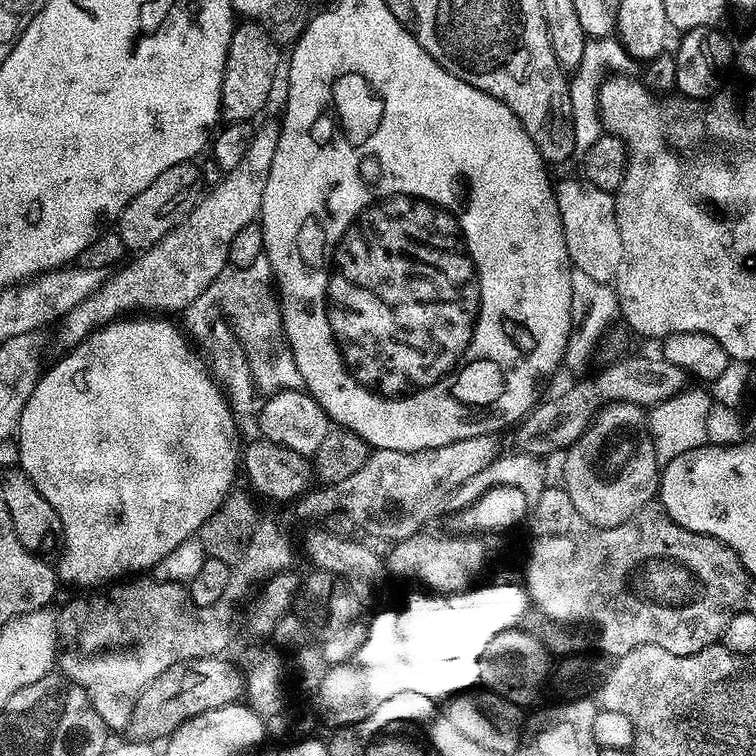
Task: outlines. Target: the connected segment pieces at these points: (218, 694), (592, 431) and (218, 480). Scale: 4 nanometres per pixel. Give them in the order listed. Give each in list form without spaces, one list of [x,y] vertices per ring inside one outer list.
[[[223,655],[207,656],[187,660],[166,670],[146,690],[140,692],[134,714],[130,714],[127,735],[132,735],[129,737],[136,742],[160,742],[178,730],[178,726],[206,710],[218,710],[218,706],[230,706],[243,701],[246,696],[245,673],[241,669],[239,672],[230,661],[224,659],[228,658]]]
[[[608,402],[588,428],[563,453],[562,487],[570,494],[574,510],[599,528],[613,528],[637,516],[657,499],[662,462],[656,456],[648,429],[648,412],[639,404]]]
[[[136,314],[131,318],[117,318],[112,323],[97,328],[82,343],[71,345],[67,349],[68,353],[49,372],[47,369],[41,375],[34,386],[34,394],[30,394],[20,415],[19,467],[23,475],[27,476],[30,482],[34,482],[34,486],[38,486],[38,494],[42,494],[42,498],[46,498],[50,506],[54,506],[54,514],[58,514],[62,533],[58,576],[63,583],[65,580],[68,584],[77,584],[80,587],[77,589],[80,590],[107,586],[133,574],[147,573],[144,572],[147,568],[148,571],[155,569],[156,564],[162,562],[166,554],[170,554],[170,550],[174,550],[182,542],[193,539],[199,533],[206,518],[210,518],[210,514],[214,514],[214,510],[222,506],[228,493],[233,491],[235,484],[232,483],[236,480],[236,472],[238,476],[242,468],[242,439],[240,440],[240,432],[236,429],[238,417],[232,411],[228,397],[218,383],[217,377],[210,371],[205,357],[190,343],[181,325],[171,324],[168,320],[171,319],[160,314]]]

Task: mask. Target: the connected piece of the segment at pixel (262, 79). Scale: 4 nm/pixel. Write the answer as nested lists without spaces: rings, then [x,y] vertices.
[[[240,22],[231,29],[228,38],[228,53],[222,78],[222,94],[220,95],[220,111],[228,122],[248,122],[268,104],[272,96],[272,87],[276,84],[276,71],[281,71],[282,56],[275,36],[262,24]]]

